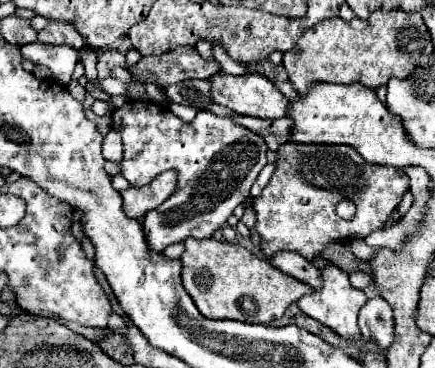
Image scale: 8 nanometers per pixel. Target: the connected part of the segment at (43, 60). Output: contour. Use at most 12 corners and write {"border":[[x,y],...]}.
{"border":[[46,43],[22,45],[22,59],[48,67],[60,85],[70,83],[76,49]]}

